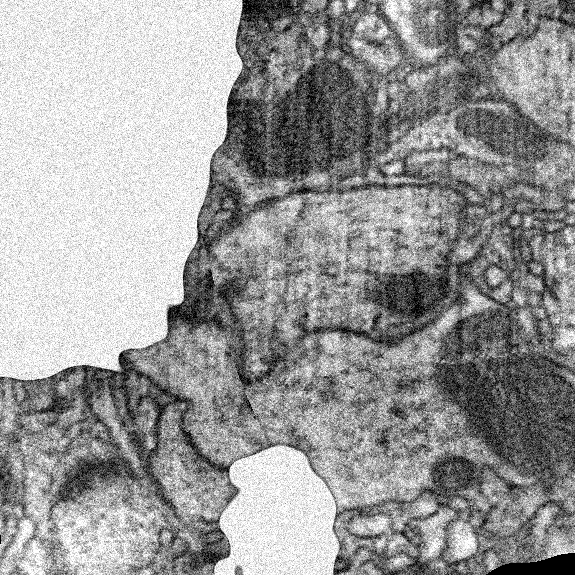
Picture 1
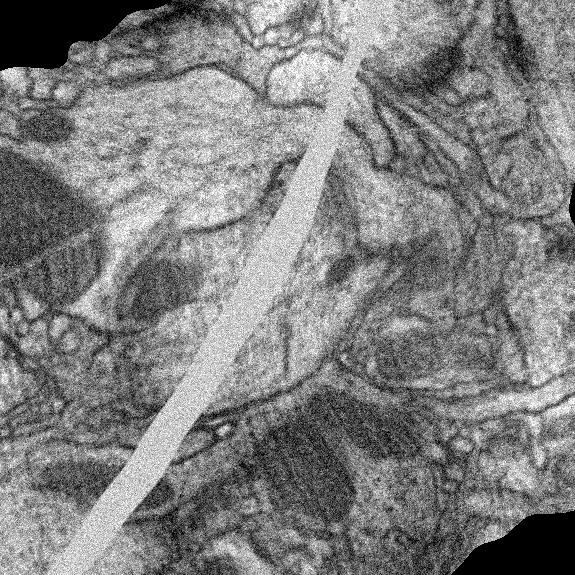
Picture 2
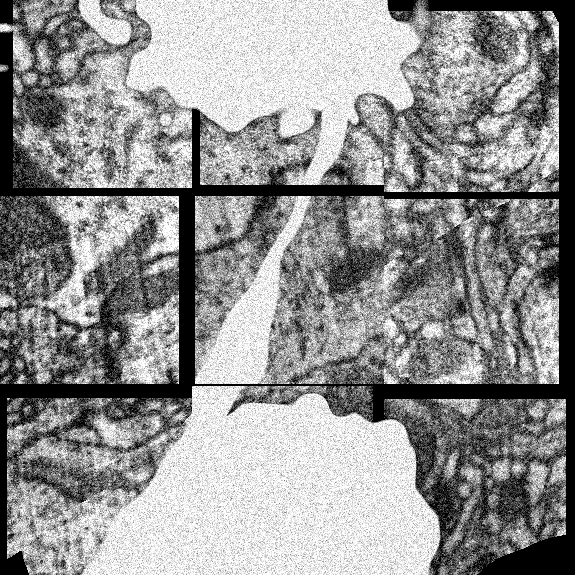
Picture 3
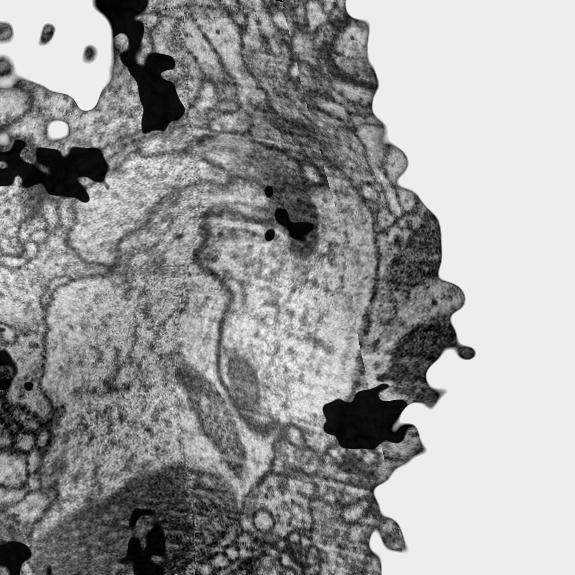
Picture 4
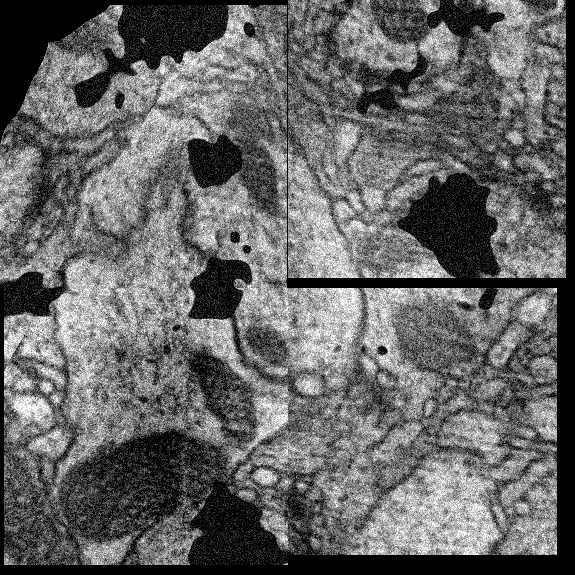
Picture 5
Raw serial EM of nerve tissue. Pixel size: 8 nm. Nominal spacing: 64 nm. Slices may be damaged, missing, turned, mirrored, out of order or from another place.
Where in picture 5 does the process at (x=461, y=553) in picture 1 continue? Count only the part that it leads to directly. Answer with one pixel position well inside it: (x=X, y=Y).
(x=32, y=409)

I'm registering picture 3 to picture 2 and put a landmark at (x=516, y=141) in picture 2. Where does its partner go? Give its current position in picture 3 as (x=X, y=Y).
(x=509, y=182)

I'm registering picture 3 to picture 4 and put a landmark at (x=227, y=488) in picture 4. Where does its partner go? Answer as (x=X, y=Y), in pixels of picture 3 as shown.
(x=52, y=286)

